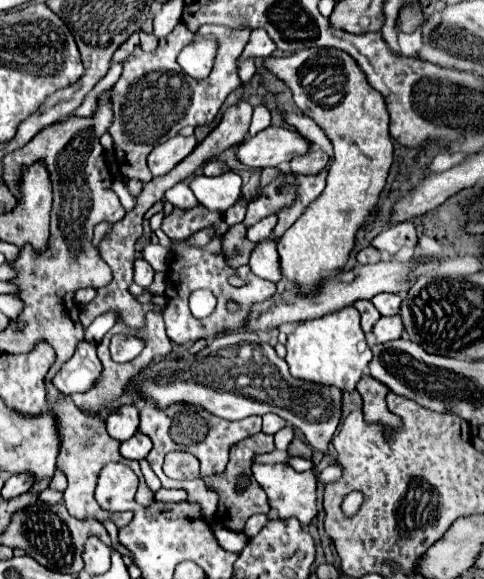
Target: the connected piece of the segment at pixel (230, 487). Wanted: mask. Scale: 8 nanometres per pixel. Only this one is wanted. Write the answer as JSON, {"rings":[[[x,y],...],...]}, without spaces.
{"rings":[[[258,432],[256,436],[248,436],[248,438],[240,440],[238,444],[234,444],[234,446],[230,448],[230,462],[228,462],[224,474],[218,474],[218,476],[208,478],[208,486],[214,488],[214,490],[220,494],[220,504],[218,504],[216,518],[218,518],[228,530],[242,532],[244,526],[246,526],[246,520],[248,520],[252,514],[270,512],[266,494],[262,492],[262,488],[260,488],[260,486],[256,484],[256,480],[252,478],[250,466],[252,466],[252,458],[254,458],[256,454],[264,454],[264,452],[272,452],[272,450],[274,450],[272,442],[274,442],[274,438],[272,438],[270,434],[264,434],[264,432]]]}

